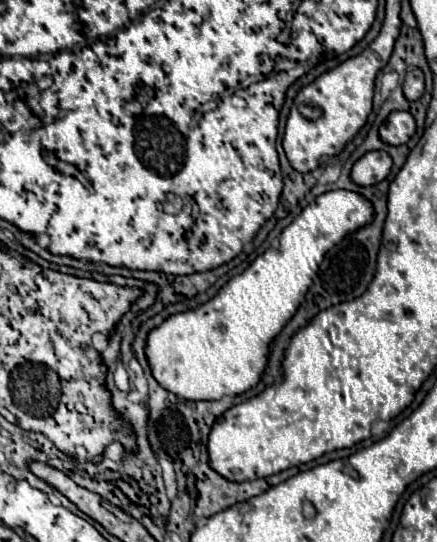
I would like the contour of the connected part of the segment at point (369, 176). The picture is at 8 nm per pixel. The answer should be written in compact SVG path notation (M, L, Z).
M376 150L376 152L368 152L364 154L354 166L352 166L352 172L350 172L350 178L358 184L358 186L374 186L378 182L382 182L388 172L392 168L392 158L382 152L382 150Z

